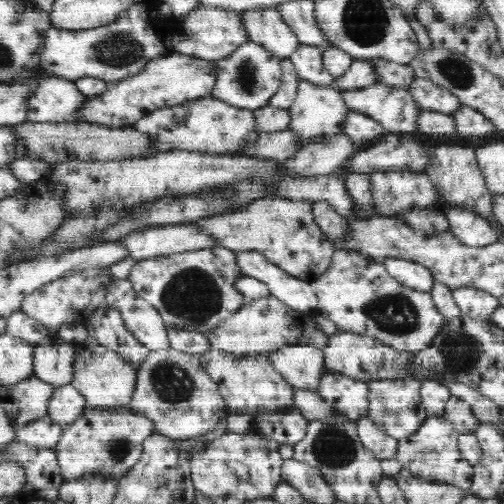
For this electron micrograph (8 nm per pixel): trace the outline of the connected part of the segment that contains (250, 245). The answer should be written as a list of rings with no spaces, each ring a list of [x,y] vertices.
[[[268,197],[256,199],[235,213],[204,218],[188,224],[205,230],[219,247],[237,254],[256,251],[293,278],[314,284],[328,270],[336,249],[316,225],[313,205],[312,199]]]

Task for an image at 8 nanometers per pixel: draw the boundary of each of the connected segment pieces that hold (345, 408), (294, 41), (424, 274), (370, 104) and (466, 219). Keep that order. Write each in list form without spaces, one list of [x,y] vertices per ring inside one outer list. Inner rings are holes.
[[[327,371],[315,391],[332,403],[344,417],[356,421],[368,412],[368,382],[358,381],[334,371]]]
[[[258,7],[242,11],[243,24],[250,41],[262,45],[274,56],[288,59],[301,45],[296,33],[281,18],[276,7]]]
[[[386,258],[383,265],[390,276],[413,290],[430,293],[436,282],[431,270],[418,262],[402,258]]]
[[[377,82],[360,90],[342,90],[340,93],[350,110],[371,116],[387,133],[416,131],[421,108],[408,88]]]
[[[452,209],[446,217],[450,221],[451,231],[455,234],[455,238],[465,246],[482,247],[501,241],[494,225],[474,212]]]

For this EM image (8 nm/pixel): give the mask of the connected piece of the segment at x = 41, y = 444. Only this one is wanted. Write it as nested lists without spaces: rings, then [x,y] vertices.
[[[47,415],[28,424],[15,427],[16,439],[31,447],[54,449],[63,433],[63,427]]]

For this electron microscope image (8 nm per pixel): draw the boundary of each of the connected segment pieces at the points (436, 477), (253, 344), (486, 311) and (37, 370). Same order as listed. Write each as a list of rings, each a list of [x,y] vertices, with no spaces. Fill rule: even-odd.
[[[428,416],[414,434],[398,439],[396,459],[415,477],[457,486],[468,491],[473,478],[473,466],[462,458],[458,448],[458,431],[446,417]]]
[[[268,295],[256,300],[248,300],[242,304],[238,312],[234,312],[232,316],[220,322],[213,330],[208,330],[204,335],[211,347],[236,357],[268,354],[296,345],[301,341],[323,350],[328,345],[329,336],[318,327],[316,315],[317,313],[313,310],[290,309],[284,301]]]
[[[473,286],[452,289],[454,302],[460,307],[461,314],[478,321],[489,321],[490,316],[500,306],[498,298],[484,290],[477,290]]]
[[[54,337],[35,345],[33,376],[56,387],[71,384],[77,345]]]

